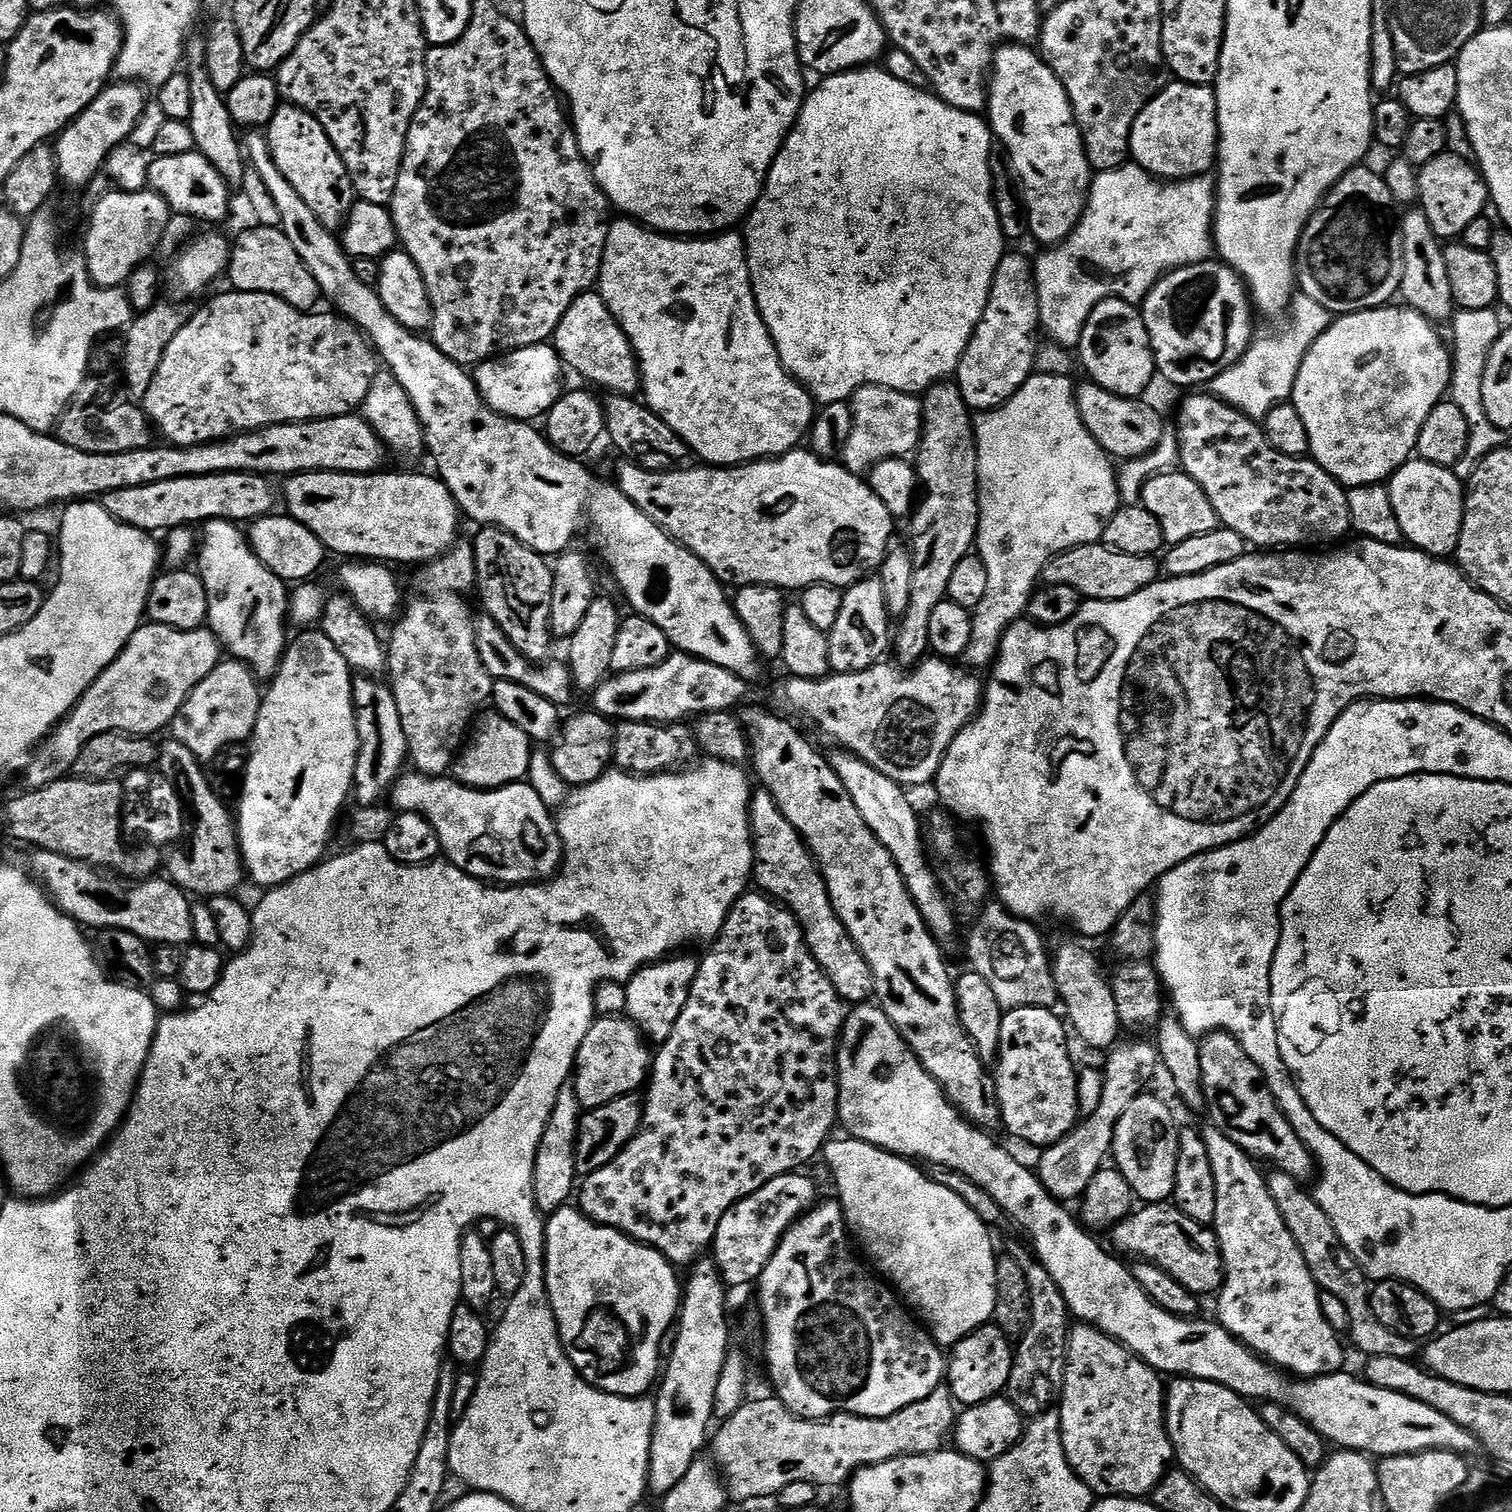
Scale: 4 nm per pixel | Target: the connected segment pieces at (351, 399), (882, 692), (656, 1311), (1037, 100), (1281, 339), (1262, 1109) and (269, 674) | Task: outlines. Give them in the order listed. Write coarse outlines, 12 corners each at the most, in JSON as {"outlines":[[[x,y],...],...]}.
{"outlines":[[[227,290],[144,413],[189,448],[355,413],[378,357],[339,315]],[[939,658],[792,676],[776,704],[905,789],[980,710]],[[565,1206],[546,1290],[587,1384],[644,1398],[677,1269]],[[1031,47],[996,49],[986,119],[1031,239],[1078,226],[1094,169]],[[1293,295],[1288,325],[1255,333],[1206,388],[1251,420],[1291,401],[1333,313]],[[1228,1032],[1200,1040],[1206,1112],[1253,1160],[1318,1168]],[[231,520],[198,575],[220,647],[268,682],[290,643],[287,583]]]}

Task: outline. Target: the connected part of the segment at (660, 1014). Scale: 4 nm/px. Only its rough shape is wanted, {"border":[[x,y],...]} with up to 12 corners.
{"border":[[676,954],[624,985],[627,1019],[656,1046],[674,1034],[700,969]]}

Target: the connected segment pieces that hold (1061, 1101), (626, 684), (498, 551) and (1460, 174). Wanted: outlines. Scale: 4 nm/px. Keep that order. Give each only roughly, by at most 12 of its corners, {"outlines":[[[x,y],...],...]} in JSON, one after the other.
{"outlines":[[[1004,1013],[1003,1131],[1043,1150],[1081,1119],[1069,1029]],[[673,651],[609,675],[590,708],[678,724],[739,709],[749,681]],[[514,534],[471,541],[483,611],[527,660],[554,645],[553,565]],[[1445,154],[1418,172],[1434,234],[1463,237],[1490,204],[1475,163]]]}

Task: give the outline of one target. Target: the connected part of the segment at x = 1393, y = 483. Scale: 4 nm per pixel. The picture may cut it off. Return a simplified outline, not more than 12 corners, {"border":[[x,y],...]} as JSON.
{"border":[[1413,458],[1386,487],[1405,541],[1451,557],[1466,495],[1455,471]]}

